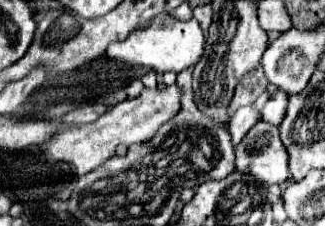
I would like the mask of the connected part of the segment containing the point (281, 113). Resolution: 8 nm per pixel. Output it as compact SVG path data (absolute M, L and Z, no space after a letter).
M273 91L261 111L261 119L271 125L281 125L283 117L285 117L285 107L287 107L287 93Z

